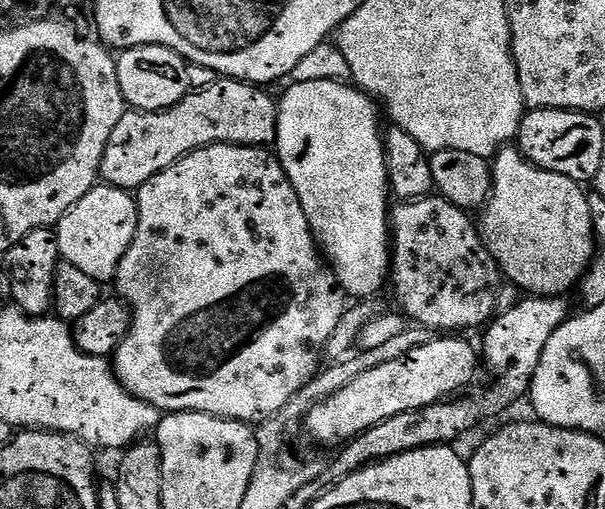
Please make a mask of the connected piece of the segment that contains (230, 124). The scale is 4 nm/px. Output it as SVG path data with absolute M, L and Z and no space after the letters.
M222 78L217 81L219 84L210 84L207 88L191 91L184 97L179 104L171 108L165 108L162 112L139 112L137 110L128 110L120 118L120 122L116 122L116 130L112 130L112 138L108 138L108 146L104 146L104 158L100 162L100 180L101 183L111 184L113 188L125 188L127 190L137 190L141 188L144 182L148 182L158 172L162 172L168 166L172 166L180 158L184 158L189 152L194 152L197 148L206 148L209 144L243 144L249 148L266 148L273 145L278 139L278 106L275 97L270 97L269 91L263 90L261 87L247 84L244 80L231 80Z

